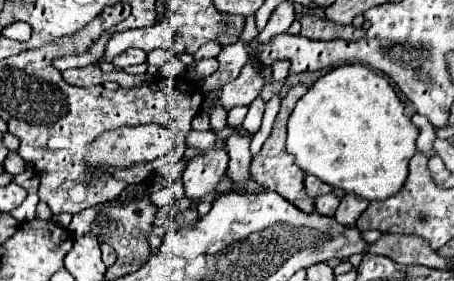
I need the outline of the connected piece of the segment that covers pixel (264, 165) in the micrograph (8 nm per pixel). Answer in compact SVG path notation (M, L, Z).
M295 85L289 89L287 97L281 101L281 111L273 123L273 131L269 135L269 139L263 143L261 151L253 157L251 161L251 177L263 185L263 187L271 187L273 191L277 191L281 197L289 199L289 203L293 203L295 207L299 207L303 213L313 213L315 211L315 199L311 199L307 193L305 193L305 185L303 185L303 169L295 163L293 155L287 153L285 149L285 139L287 139L287 119L295 107L295 103L301 99L301 95L305 95L307 91L307 85Z

